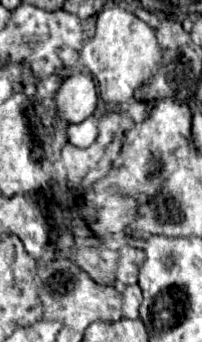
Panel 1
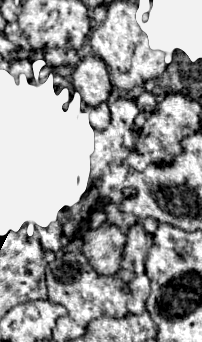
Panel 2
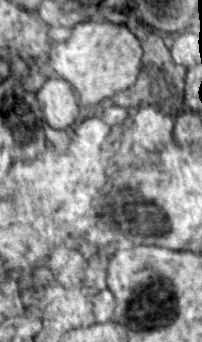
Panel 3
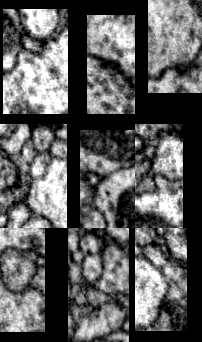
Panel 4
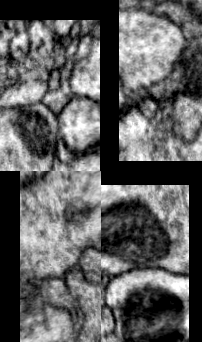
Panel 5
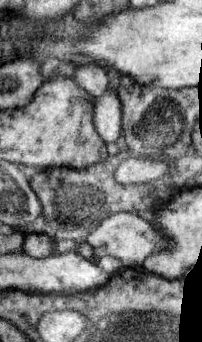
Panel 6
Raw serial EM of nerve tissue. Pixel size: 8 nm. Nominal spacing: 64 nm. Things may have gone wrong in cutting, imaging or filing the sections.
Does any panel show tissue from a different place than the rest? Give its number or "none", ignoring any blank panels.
6

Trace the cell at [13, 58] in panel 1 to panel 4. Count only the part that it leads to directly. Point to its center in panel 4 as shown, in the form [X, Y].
[121, 274]

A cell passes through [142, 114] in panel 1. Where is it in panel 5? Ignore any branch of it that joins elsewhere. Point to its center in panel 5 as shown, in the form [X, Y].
[148, 107]

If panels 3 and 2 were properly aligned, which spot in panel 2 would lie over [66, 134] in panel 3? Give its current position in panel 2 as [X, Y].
[101, 110]

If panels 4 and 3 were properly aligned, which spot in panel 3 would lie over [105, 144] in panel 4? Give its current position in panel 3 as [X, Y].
[116, 223]

